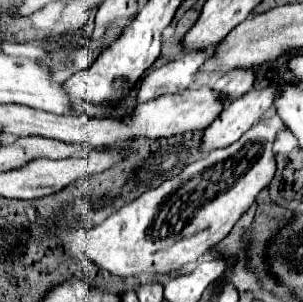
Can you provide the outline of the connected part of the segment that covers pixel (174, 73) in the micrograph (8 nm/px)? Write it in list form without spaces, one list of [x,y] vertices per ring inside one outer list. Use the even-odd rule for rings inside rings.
[[[187,52],[181,58],[167,62],[165,66],[149,72],[137,84],[137,104],[155,100],[169,92],[183,92],[191,86],[195,72],[207,60],[207,52]]]

